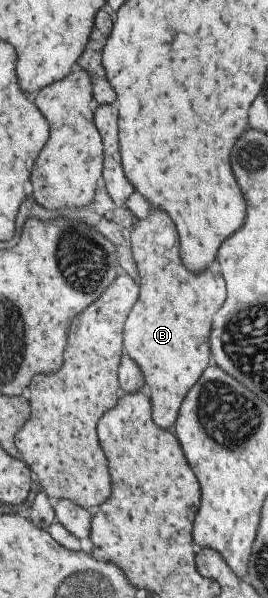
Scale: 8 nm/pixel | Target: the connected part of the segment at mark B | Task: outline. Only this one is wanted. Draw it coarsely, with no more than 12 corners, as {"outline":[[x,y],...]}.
{"outline":[[164,211],[134,222],[122,347],[154,425],[208,365],[224,281],[186,273]]}

